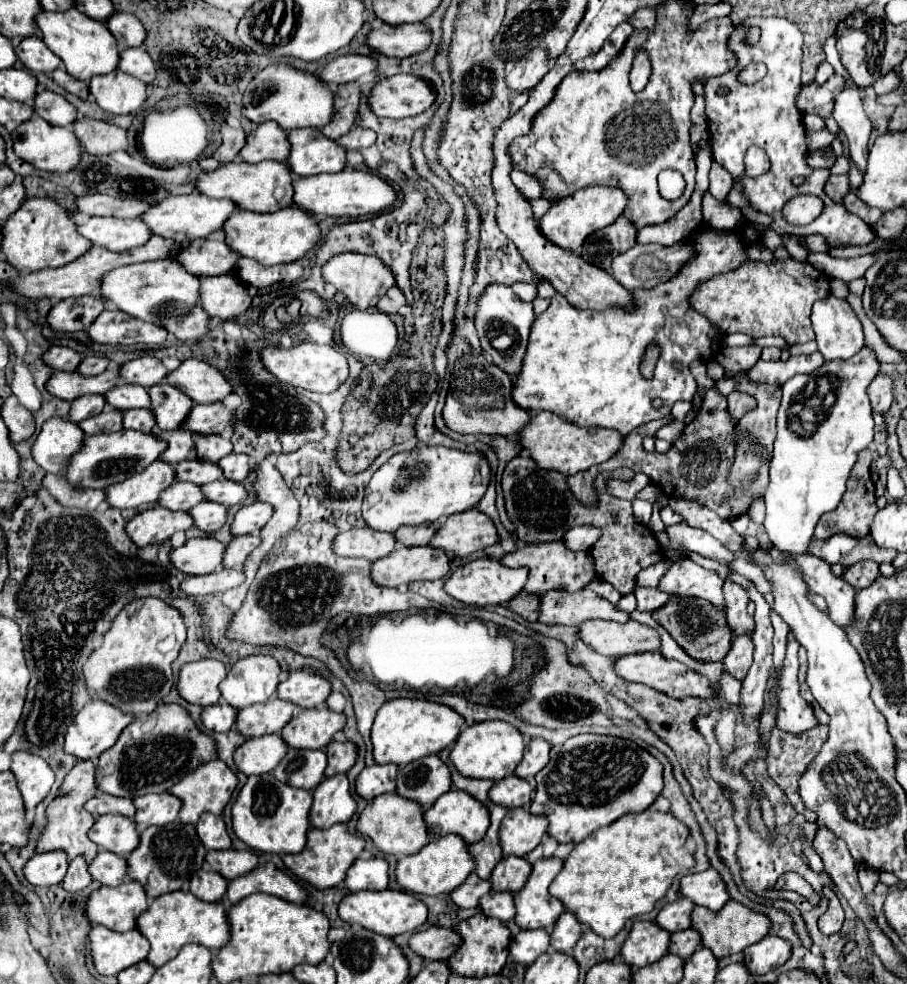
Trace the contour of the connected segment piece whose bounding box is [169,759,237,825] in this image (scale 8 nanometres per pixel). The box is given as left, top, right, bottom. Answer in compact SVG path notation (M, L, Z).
M211 759L211 761L203 763L199 769L191 771L187 777L183 777L183 781L179 781L177 785L173 785L169 789L169 793L173 793L181 801L179 819L183 823L195 825L199 821L201 813L205 813L205 811L213 813L213 815L221 815L221 811L227 805L227 801L231 799L231 793L233 793L235 787L237 787L235 773L221 759Z

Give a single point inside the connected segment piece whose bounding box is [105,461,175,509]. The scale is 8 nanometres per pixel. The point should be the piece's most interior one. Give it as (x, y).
(145, 487)

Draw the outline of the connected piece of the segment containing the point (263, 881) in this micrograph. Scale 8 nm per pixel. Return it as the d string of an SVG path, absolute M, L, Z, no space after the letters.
M259 863L251 873L229 881L227 899L231 901L231 905L239 903L241 899L253 893L275 895L289 903L305 903L307 899L305 891L287 873L279 871L273 863Z

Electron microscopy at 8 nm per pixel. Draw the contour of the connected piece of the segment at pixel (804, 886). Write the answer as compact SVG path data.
M794 872L785 873L776 882L775 891L777 890L793 890L806 897L813 906L817 906L820 897L815 893L810 886L808 889L808 883L805 879Z

